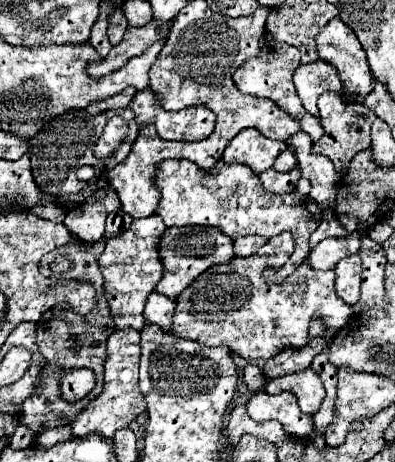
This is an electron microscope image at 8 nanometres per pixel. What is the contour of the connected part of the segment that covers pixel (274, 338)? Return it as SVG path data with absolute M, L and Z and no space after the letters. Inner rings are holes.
M282 231L280 235L270 237L258 253L250 257L232 257L226 263L220 263L216 267L206 269L194 283L190 283L176 299L176 311L172 317L172 329L170 333L200 341L204 345L226 345L240 357L252 361L252 359L270 359L276 353L280 353L286 347L304 347L308 343L308 329L314 319L314 315L320 315L320 321L324 327L340 329L346 325L346 321L352 317L352 307L346 305L338 295L334 287L334 271L314 271L308 263L308 259L296 269L282 285L270 285L262 281L262 269L272 265L280 267L286 263L288 255L294 251L294 239L288 231Z

